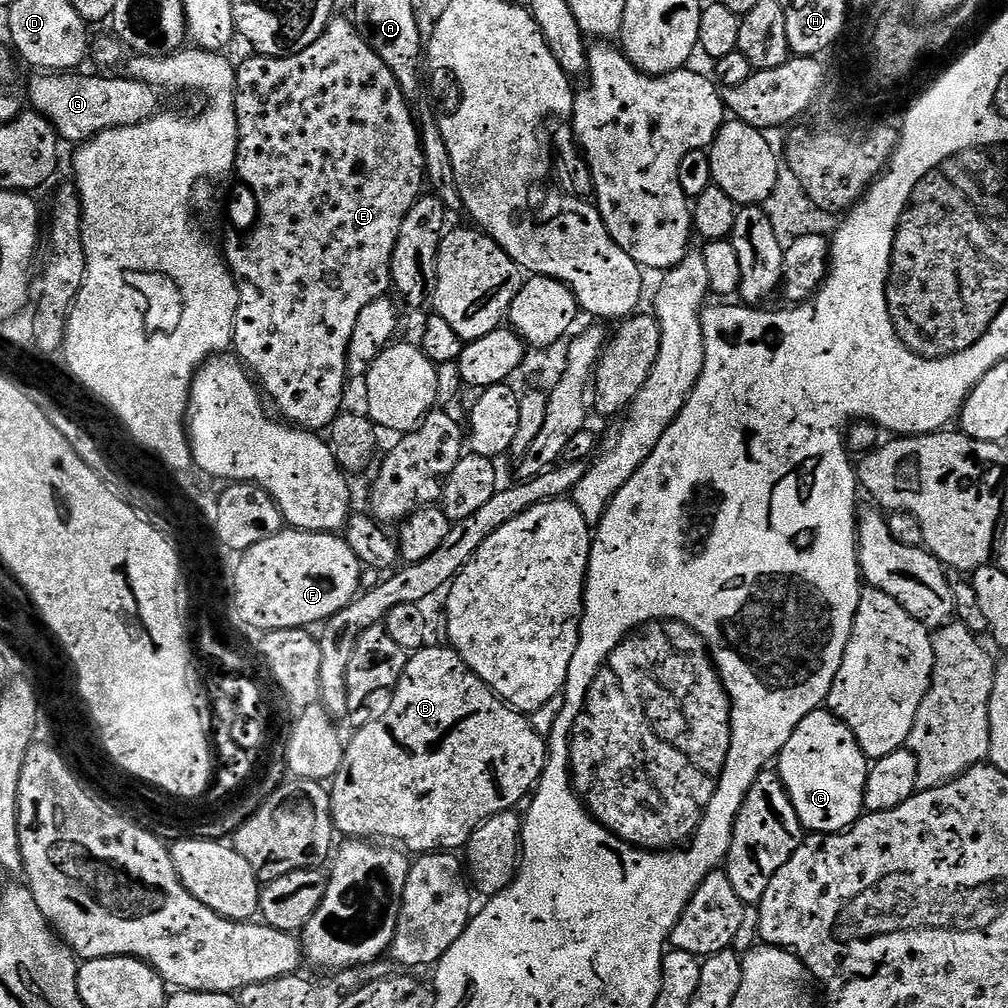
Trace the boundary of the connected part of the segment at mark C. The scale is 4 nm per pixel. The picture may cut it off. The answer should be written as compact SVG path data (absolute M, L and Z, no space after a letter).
M817 710L806 714L802 722L790 734L790 742L782 746L778 757L778 775L792 799L794 810L798 814L801 825L812 834L831 834L843 832L851 828L864 812L864 791L870 761L864 751L858 746L854 734L845 726L833 712Z

